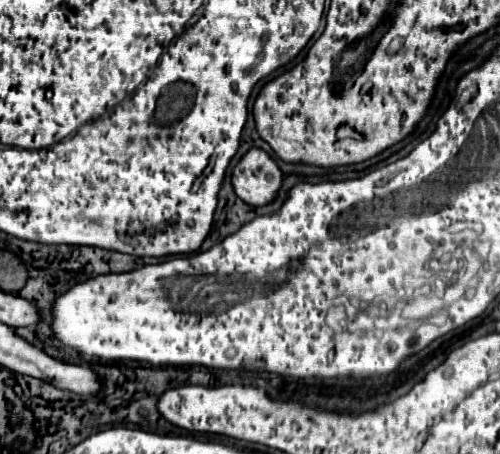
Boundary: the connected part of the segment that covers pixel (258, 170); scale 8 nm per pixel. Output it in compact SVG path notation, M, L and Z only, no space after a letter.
M254 147L234 167L232 185L244 203L264 207L276 199L282 187L282 171L268 153Z

